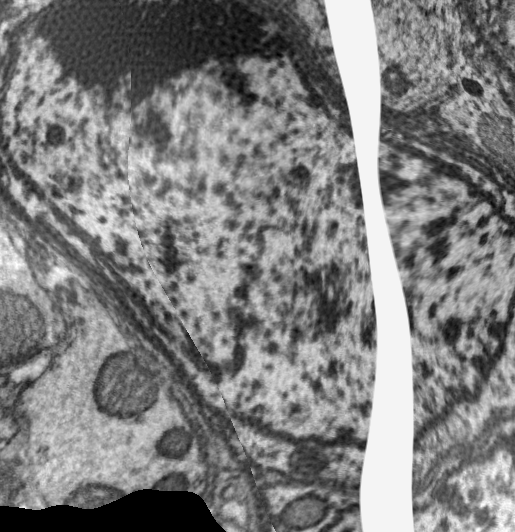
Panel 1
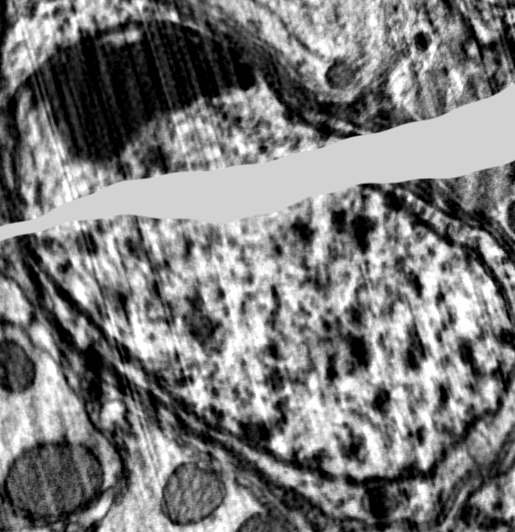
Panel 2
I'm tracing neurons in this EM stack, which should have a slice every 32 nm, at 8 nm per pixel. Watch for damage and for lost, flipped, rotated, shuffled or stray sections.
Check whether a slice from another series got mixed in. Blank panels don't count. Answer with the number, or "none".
none

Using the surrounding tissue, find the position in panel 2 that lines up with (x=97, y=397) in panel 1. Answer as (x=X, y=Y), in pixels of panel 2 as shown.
(x=168, y=513)

